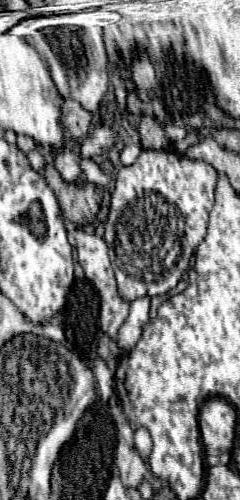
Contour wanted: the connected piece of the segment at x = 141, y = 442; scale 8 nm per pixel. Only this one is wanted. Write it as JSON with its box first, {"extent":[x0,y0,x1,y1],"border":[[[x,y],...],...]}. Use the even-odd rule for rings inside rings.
{"extent":[134,427,152,459],"border":[[[144,427],[136,429],[136,433],[134,433],[134,445],[136,445],[136,451],[138,451],[138,455],[142,459],[150,457],[150,453],[152,453],[152,439],[150,439],[150,433]]]}

